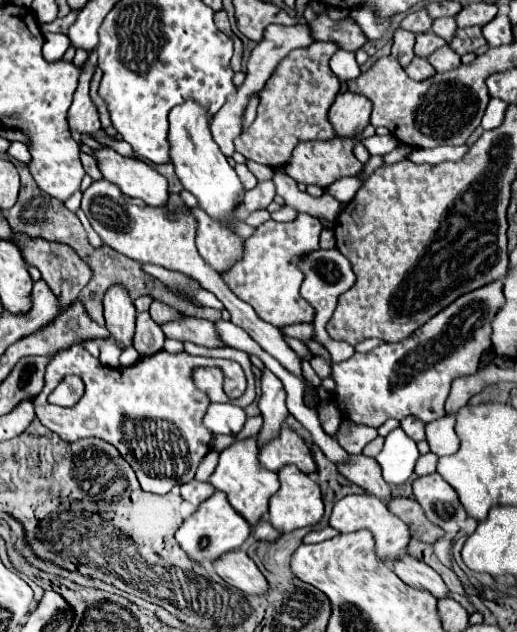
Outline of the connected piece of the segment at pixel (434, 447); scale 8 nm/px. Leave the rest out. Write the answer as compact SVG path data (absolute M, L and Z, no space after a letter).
M446 415L426 425L426 441L430 451L438 457L452 455L459 449L459 439L454 426L456 415Z

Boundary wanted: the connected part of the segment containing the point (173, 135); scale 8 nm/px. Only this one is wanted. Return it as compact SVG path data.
M184 101L182 105L176 105L170 111L170 131L168 131L170 159L184 189L196 195L200 207L212 219L216 219L220 225L226 225L226 221L234 219L236 199L244 193L244 187L236 171L230 167L228 159L222 155L220 147L212 139L208 125L210 125L208 109L204 109L200 103Z

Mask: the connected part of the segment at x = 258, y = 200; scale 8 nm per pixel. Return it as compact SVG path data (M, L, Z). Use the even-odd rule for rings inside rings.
M260 181L252 191L248 191L244 195L244 207L246 211L258 211L258 209L266 209L272 201L274 201L276 189L272 181Z

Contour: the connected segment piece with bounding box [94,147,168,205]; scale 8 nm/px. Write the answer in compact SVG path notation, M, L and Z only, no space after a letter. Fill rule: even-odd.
M110 147L94 149L94 159L104 179L116 183L124 195L138 197L146 205L168 203L168 181L144 161L122 157Z

